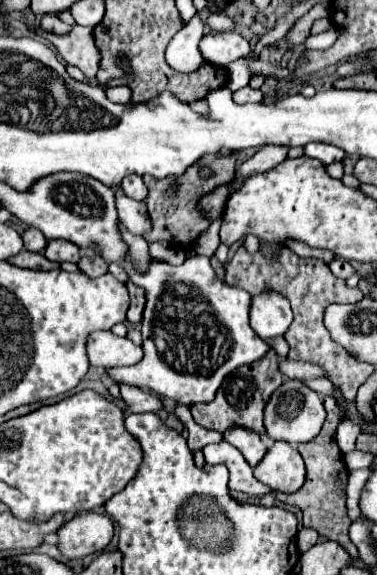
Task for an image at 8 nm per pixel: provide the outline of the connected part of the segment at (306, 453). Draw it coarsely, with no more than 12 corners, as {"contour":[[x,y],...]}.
{"contour":[[325,398],[319,436],[297,446],[307,466],[303,488],[277,500],[299,506],[303,526],[349,540],[347,474],[335,430],[341,410]]}

